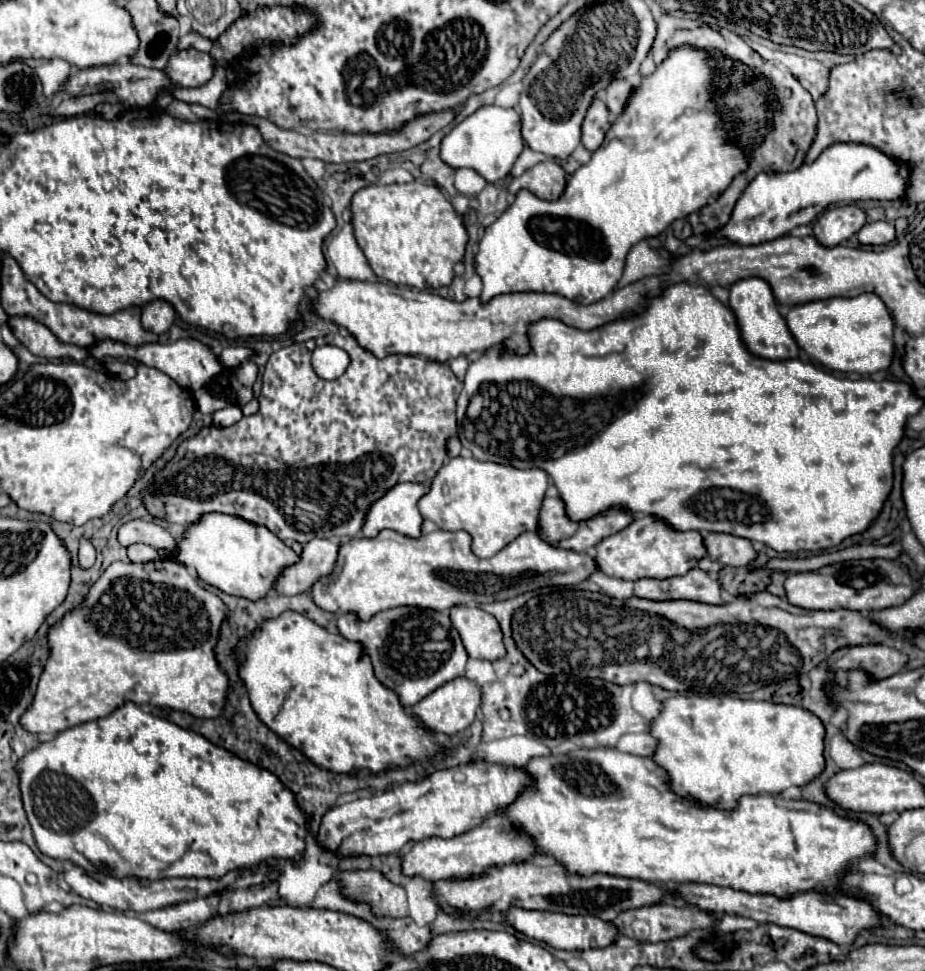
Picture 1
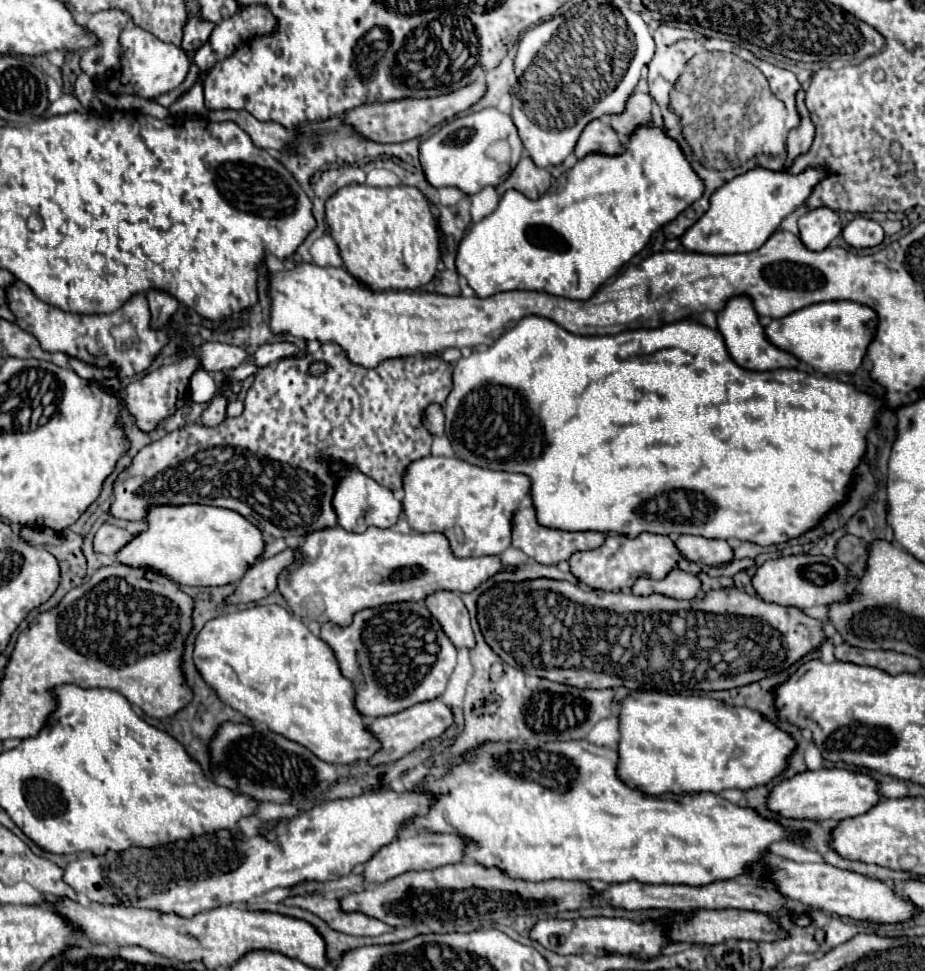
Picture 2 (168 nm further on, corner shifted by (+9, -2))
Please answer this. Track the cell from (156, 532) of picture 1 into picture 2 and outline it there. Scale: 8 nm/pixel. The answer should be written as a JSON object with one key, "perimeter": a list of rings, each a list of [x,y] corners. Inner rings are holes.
{"perimeter":[[[101,525],[99,531],[95,533],[93,539],[93,549],[95,553],[103,553],[103,555],[115,555],[125,543],[129,543],[133,539],[131,533],[127,533],[125,529],[119,529],[115,525]]]}

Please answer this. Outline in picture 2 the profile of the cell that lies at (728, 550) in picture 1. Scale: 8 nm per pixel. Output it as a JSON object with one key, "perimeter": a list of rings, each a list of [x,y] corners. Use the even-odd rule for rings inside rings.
{"perimeter":[[[679,535],[675,539],[675,547],[679,549],[681,557],[687,561],[695,561],[699,565],[725,565],[733,559],[733,549],[727,541],[721,539],[705,539],[695,535]]]}

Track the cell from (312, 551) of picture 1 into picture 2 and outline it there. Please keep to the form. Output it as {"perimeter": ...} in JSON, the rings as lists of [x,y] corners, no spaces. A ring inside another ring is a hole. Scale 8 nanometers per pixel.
{"perimeter":[[[287,547],[279,555],[251,565],[247,573],[241,577],[241,581],[237,583],[237,589],[229,597],[225,597],[223,605],[233,607],[237,603],[253,603],[273,593],[277,589],[279,573],[291,563],[291,559],[293,559],[293,551]]]}

